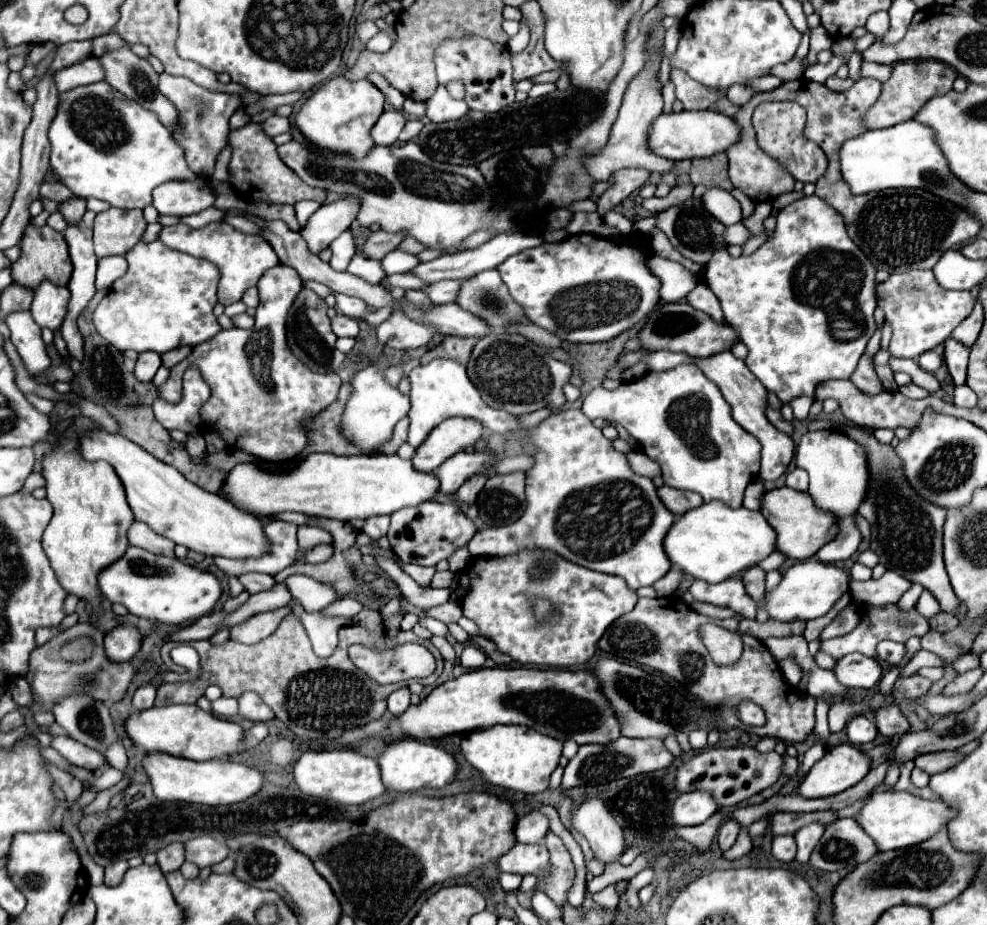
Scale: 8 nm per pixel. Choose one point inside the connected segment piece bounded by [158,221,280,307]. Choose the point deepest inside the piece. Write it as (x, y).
(241, 258)

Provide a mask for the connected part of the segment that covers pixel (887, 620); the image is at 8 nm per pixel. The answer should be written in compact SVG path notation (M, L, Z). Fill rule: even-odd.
M896 603L892 605L886 605L886 607L868 607L868 605L862 605L860 609L862 615L866 615L866 623L858 623L858 627L854 631L850 631L848 635L842 635L842 637L834 637L834 639L828 639L828 641L822 641L822 649L826 653L830 653L834 659L840 659L848 653L862 653L862 655L868 655L868 657L876 657L876 645L884 639L890 639L890 641L900 641L900 643L906 643L910 637L922 637L930 631L928 627L928 619L922 617L916 609L910 609L910 611L902 611ZM904 621L912 621L914 627L904 627L902 623Z

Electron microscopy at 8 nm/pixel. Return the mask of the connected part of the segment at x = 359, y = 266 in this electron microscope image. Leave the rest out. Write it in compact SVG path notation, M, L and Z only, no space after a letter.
M354 255L354 261L350 263L350 273L364 279L366 283L372 283L372 285L380 285L386 277L380 261L376 261L376 259L372 261L362 255Z

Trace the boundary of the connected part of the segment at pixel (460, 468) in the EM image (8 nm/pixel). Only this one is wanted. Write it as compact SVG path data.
M460 451L454 457L446 459L436 471L434 475L440 479L440 493L450 495L456 493L458 487L472 475L480 473L480 471L490 471L492 473L492 463L490 457L484 453L466 453Z

